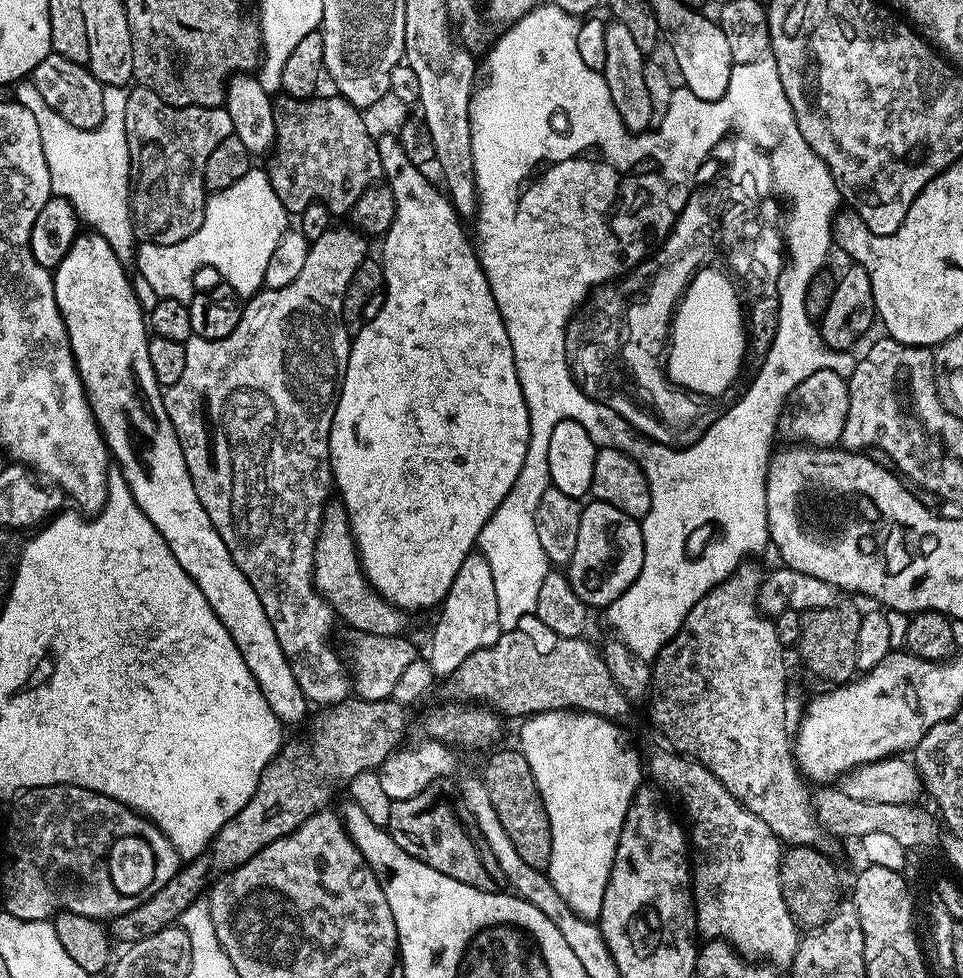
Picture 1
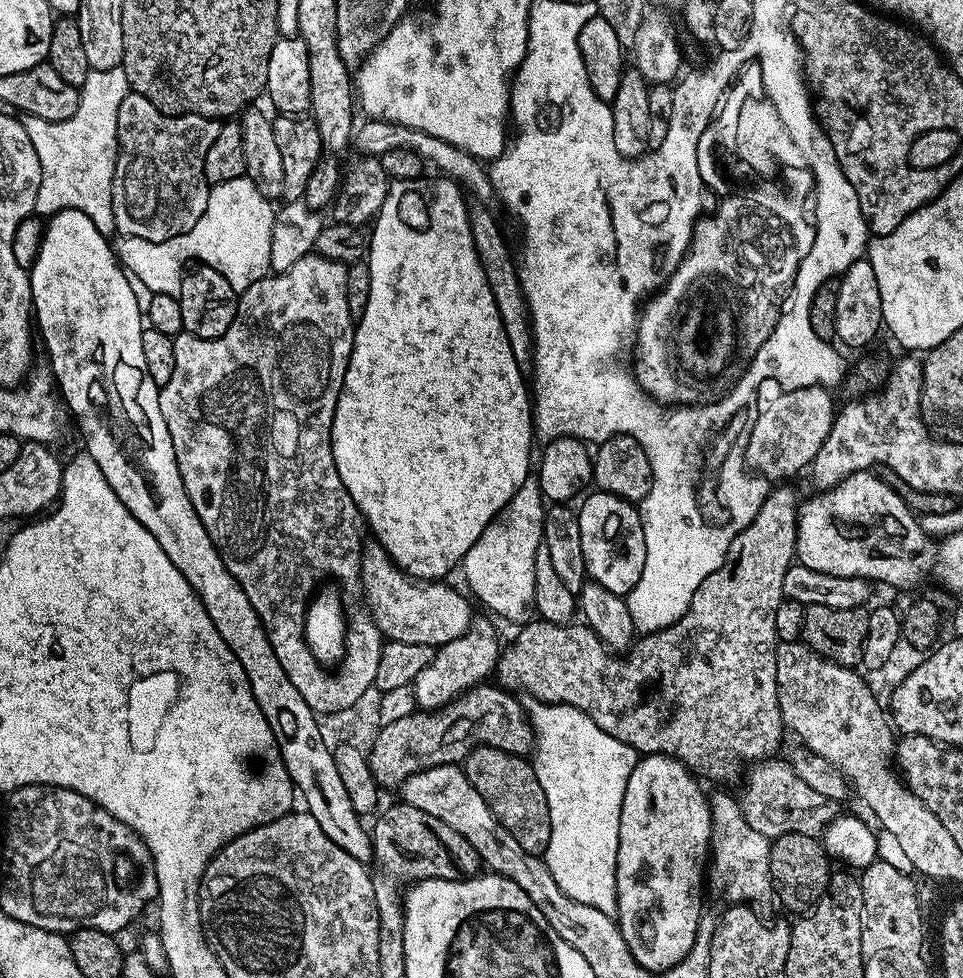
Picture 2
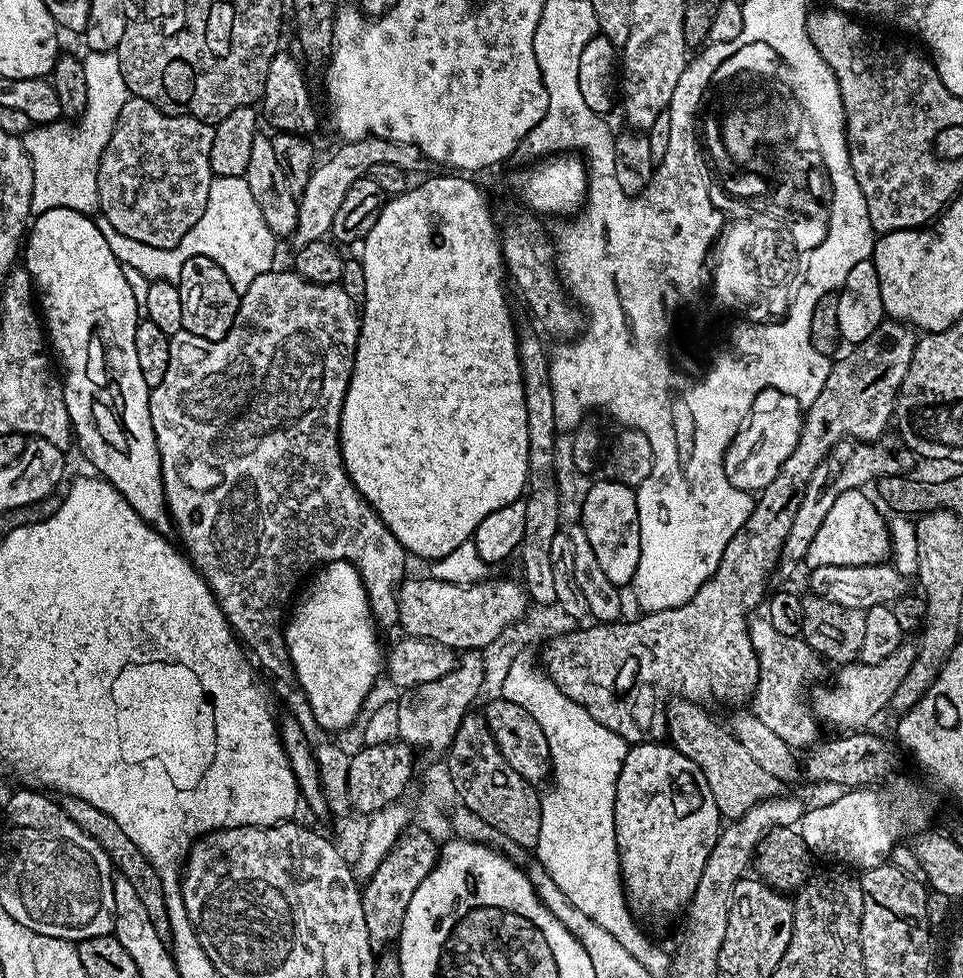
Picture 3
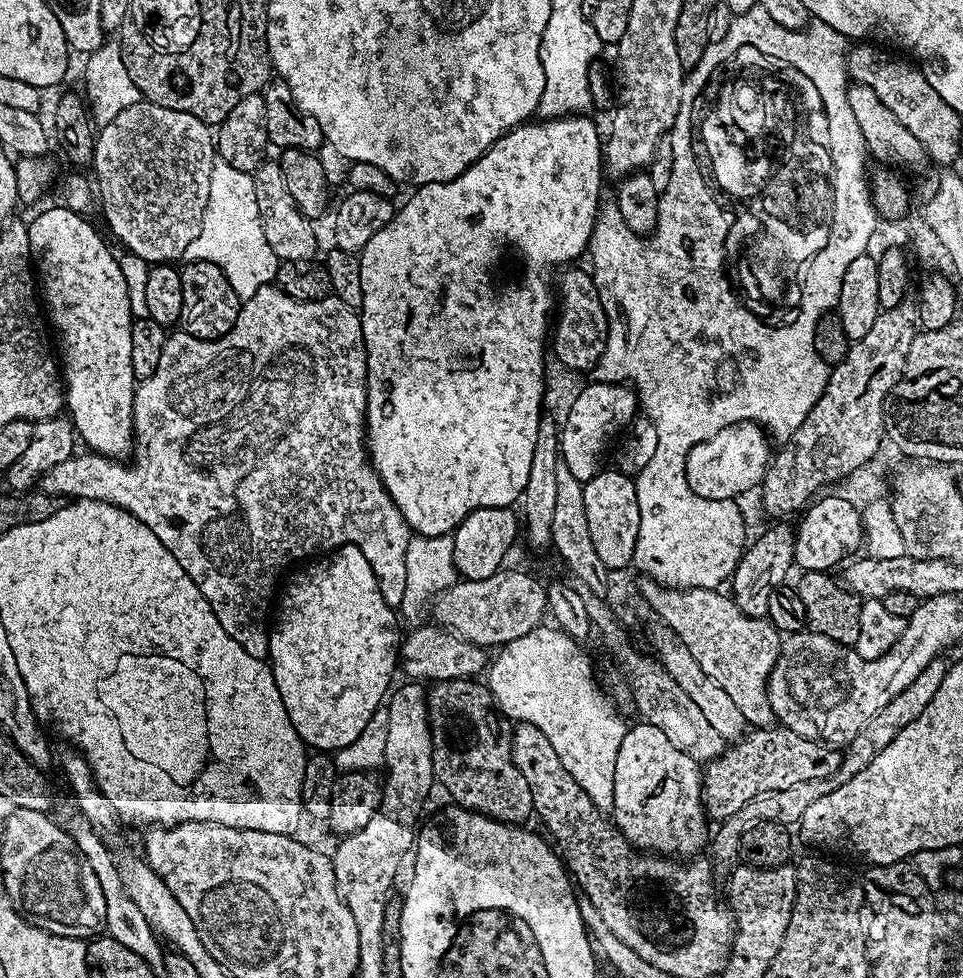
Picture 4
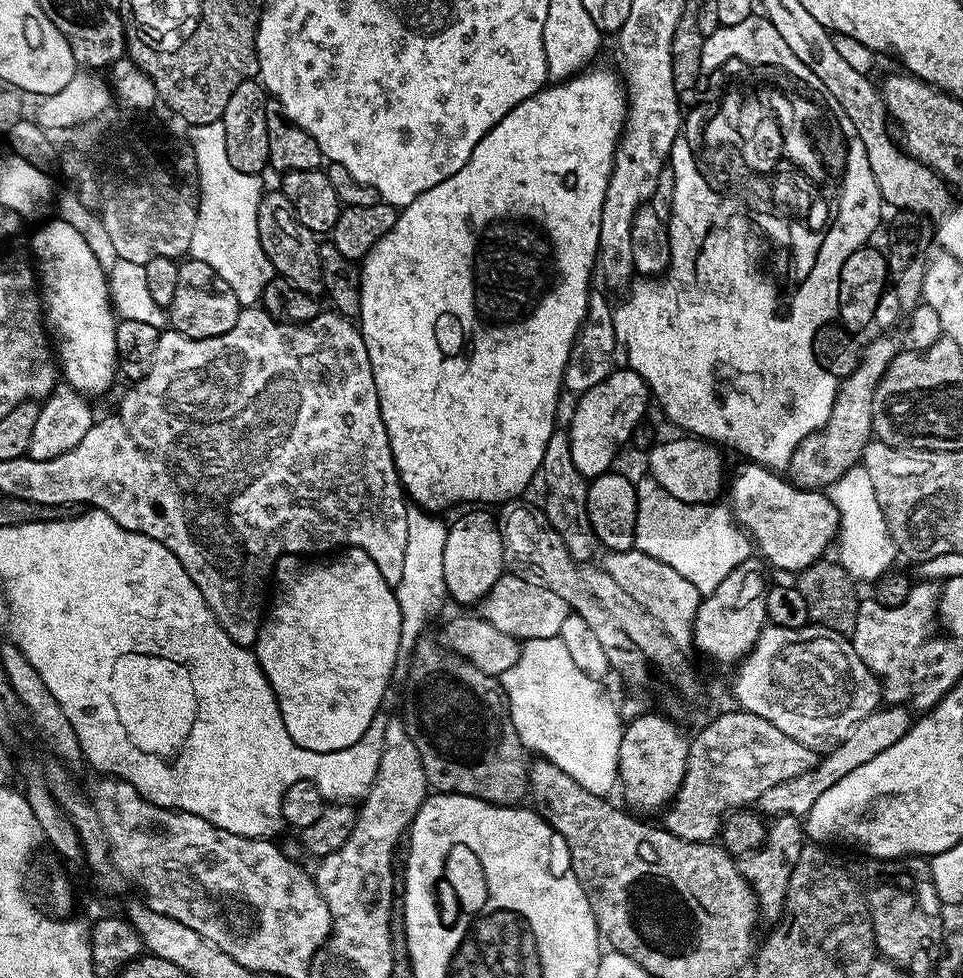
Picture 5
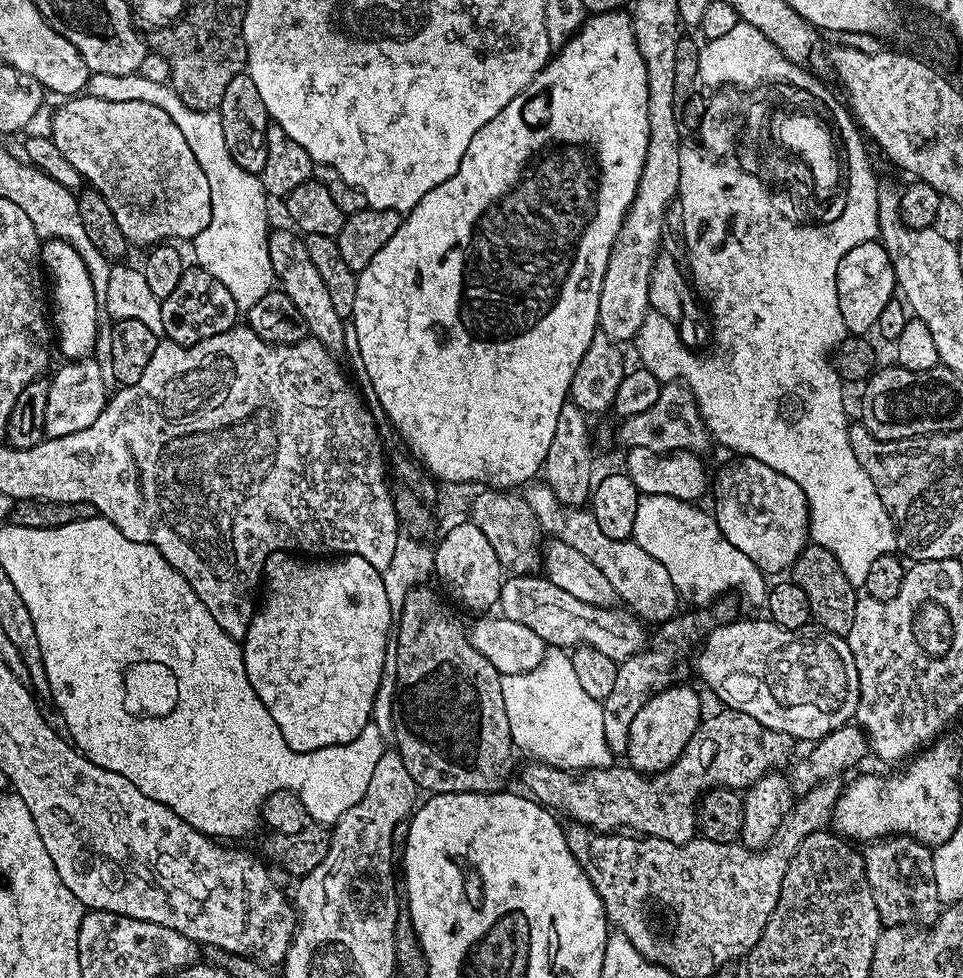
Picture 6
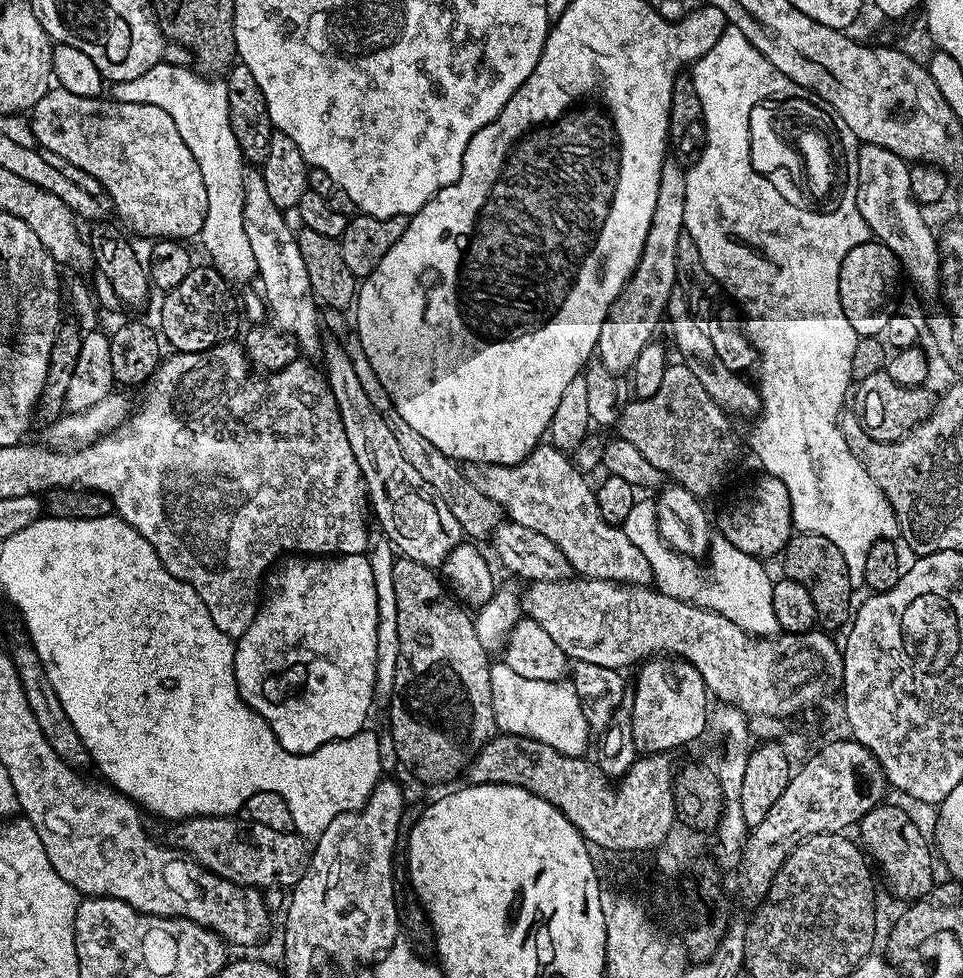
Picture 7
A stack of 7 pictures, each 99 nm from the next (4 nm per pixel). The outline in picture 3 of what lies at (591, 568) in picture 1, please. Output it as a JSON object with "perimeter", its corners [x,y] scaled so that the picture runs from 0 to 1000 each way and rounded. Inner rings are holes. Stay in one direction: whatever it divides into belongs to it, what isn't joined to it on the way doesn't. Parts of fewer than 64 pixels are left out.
{"perimeter":[[[624,489],[620,495],[612,497],[602,524],[606,527],[606,533],[604,533],[606,545],[613,558],[617,558],[617,567],[621,570],[629,591],[633,591],[633,595],[638,595],[641,599],[655,598],[663,583],[665,570],[660,499],[641,491]]]}

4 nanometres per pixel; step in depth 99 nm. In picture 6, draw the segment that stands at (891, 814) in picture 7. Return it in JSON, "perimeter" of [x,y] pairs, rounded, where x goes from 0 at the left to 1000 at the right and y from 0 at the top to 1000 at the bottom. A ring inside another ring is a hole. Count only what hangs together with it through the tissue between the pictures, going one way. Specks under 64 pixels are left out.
{"perimeter":[[[920,855],[904,860],[901,871],[896,872],[899,898],[912,926],[915,946],[942,945],[963,947],[969,945],[978,931],[978,923],[971,905],[969,868],[953,861],[948,855]]]}

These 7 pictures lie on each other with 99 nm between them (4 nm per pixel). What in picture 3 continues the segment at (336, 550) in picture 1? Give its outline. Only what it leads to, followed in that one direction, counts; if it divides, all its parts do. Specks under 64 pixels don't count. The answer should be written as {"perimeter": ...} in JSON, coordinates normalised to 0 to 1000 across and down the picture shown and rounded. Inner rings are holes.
{"perimeter":[[[441,591],[441,593],[421,592],[415,599],[415,636],[414,641],[420,650],[433,650],[451,656],[459,656],[459,661],[470,665],[501,665],[513,652],[520,648],[532,637],[538,637],[544,631],[550,619],[548,605],[543,596],[535,597],[532,593],[504,592],[502,595],[489,597],[468,597],[458,593]]]}

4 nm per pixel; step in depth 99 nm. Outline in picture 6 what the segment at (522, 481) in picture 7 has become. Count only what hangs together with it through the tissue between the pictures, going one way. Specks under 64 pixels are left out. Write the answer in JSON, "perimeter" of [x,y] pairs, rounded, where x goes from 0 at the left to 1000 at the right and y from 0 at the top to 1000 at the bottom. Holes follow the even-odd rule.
{"perimeter":[[[557,493],[548,501],[546,510],[550,521],[557,527],[560,539],[589,557],[596,558],[605,570],[613,571],[613,575],[621,579],[633,599],[638,599],[638,607],[645,619],[651,620],[668,635],[675,634],[680,640],[688,639],[703,629],[702,621],[707,621],[708,615],[702,606],[700,595],[696,595],[696,586],[692,579],[687,579],[687,575],[683,575],[683,571],[675,571],[675,566],[671,566],[671,562],[667,562],[667,558],[663,558],[655,550],[629,550],[615,522],[606,517],[583,515],[568,495]]]}

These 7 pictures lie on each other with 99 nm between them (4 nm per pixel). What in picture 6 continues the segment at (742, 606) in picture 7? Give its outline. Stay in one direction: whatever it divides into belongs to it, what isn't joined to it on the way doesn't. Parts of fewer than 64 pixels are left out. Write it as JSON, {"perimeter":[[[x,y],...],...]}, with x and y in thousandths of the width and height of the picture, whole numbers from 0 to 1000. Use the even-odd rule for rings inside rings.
{"perimeter":[[[666,506],[663,521],[658,526],[658,542],[655,551],[660,553],[675,571],[683,571],[696,586],[702,606],[707,615],[719,620],[735,620],[738,613],[761,601],[769,605],[781,618],[792,619],[795,613],[794,586],[790,585],[771,562],[758,558],[746,542],[746,534],[738,522],[730,524],[722,514],[695,507]]]}

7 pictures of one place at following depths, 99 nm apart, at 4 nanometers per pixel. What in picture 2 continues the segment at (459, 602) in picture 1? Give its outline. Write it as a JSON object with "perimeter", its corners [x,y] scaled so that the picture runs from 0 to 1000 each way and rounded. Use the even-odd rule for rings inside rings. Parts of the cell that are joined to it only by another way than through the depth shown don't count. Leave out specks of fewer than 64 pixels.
{"perimeter":[[[495,629],[488,636],[484,648],[480,648],[480,652],[471,652],[471,656],[463,656],[453,664],[447,681],[442,681],[438,689],[434,689],[428,701],[433,725],[461,724],[468,716],[475,716],[481,708],[487,708],[495,699],[504,698],[514,688],[521,660],[514,648],[510,633],[506,629],[503,630]]]}

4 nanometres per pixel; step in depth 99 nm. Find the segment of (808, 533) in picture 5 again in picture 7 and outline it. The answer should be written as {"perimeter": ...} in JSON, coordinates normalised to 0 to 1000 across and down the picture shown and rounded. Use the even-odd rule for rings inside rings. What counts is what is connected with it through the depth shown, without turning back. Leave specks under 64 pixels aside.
{"perimeter":[[[790,487],[753,521],[748,528],[747,547],[754,550],[761,558],[766,558],[771,566],[786,571],[793,569],[809,570],[818,553],[825,547],[820,505],[807,487]]]}

